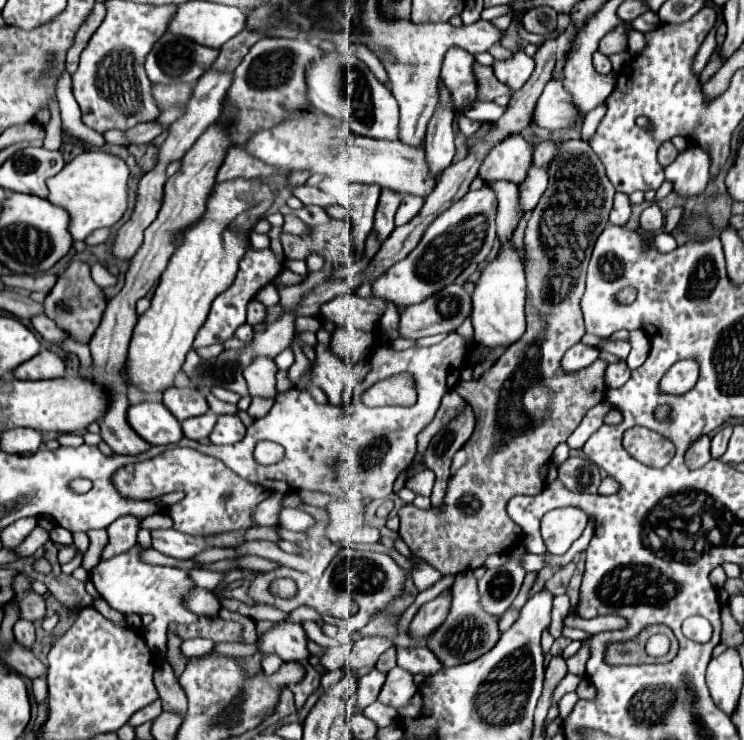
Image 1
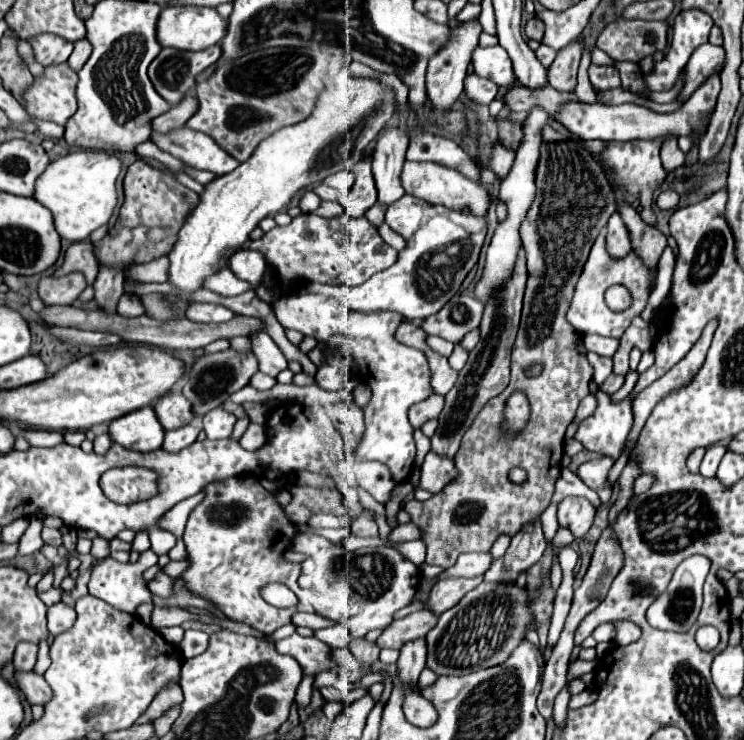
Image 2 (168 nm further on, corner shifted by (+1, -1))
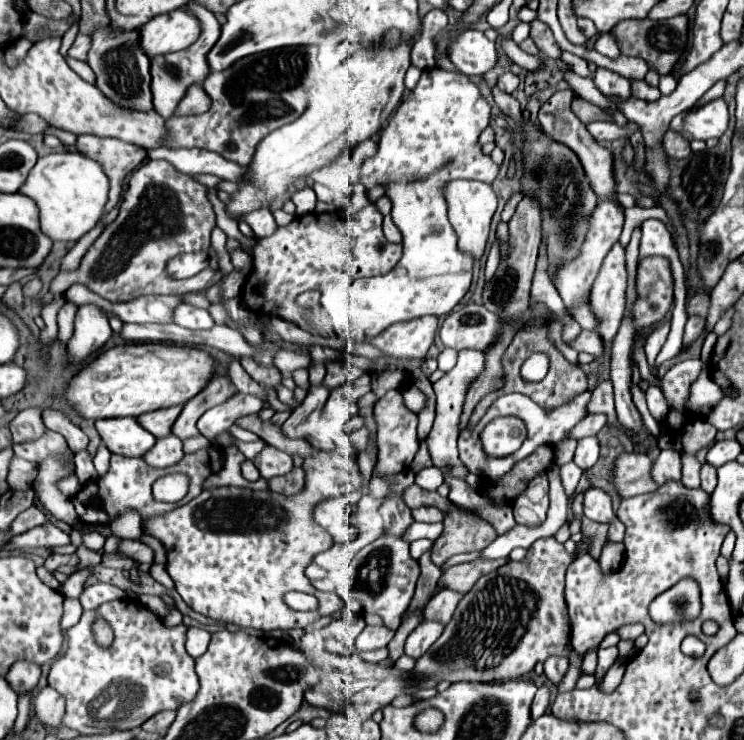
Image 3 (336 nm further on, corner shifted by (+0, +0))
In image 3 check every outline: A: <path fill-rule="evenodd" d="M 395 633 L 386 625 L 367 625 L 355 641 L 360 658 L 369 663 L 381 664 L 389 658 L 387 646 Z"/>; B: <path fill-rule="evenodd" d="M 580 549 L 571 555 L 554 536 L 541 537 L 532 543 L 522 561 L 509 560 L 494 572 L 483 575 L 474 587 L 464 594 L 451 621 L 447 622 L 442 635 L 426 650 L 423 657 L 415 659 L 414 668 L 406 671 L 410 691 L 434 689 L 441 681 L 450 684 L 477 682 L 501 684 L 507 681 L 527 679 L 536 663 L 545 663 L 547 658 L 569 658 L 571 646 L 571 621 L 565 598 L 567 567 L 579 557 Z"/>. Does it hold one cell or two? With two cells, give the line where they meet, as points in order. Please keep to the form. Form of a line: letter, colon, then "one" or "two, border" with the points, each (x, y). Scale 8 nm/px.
A: two, border (386, 648), (381, 647), (358, 653)
B: one

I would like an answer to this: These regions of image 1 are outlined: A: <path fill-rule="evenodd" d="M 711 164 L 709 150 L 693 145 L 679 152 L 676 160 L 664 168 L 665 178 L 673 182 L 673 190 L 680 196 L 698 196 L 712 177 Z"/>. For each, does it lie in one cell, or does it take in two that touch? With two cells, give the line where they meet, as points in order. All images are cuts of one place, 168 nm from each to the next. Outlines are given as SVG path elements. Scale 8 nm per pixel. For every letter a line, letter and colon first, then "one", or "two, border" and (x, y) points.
A: one

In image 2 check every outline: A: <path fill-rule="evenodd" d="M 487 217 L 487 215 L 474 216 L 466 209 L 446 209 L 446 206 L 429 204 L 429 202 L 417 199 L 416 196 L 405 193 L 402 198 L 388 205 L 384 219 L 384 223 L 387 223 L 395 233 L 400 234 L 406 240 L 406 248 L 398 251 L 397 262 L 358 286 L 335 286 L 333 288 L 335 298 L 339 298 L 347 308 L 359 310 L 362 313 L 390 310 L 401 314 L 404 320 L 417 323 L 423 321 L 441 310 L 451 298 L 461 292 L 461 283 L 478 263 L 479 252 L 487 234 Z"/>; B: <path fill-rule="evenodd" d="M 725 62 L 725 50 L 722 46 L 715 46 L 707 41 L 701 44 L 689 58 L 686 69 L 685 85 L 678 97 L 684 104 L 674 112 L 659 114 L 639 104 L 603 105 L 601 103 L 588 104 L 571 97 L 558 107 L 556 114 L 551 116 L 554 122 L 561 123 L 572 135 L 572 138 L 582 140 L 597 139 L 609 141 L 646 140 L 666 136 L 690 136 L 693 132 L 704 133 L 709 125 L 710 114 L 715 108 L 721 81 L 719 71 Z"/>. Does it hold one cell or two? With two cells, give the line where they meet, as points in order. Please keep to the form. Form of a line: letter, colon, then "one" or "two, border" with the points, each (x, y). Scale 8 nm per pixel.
A: one
B: two, border (718, 72), (711, 73), (684, 101)

